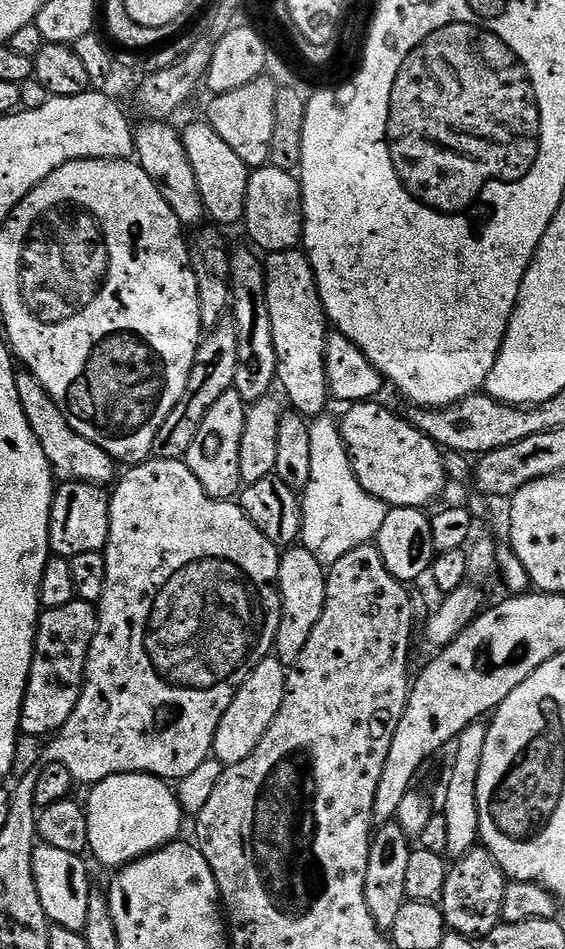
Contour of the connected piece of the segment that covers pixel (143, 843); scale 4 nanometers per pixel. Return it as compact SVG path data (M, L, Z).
M119 772L107 776L91 785L86 803L88 817L88 846L87 851L96 855L100 864L108 868L119 870L161 848L171 844L177 839L180 832L180 812L182 813L182 800L179 795L172 793L173 785L159 776L152 776L149 772Z

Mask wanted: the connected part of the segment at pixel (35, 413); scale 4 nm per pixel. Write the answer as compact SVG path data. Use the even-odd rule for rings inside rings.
M31 375L15 381L16 392L20 395L20 404L28 419L28 425L36 436L36 441L42 446L42 454L48 459L48 468L56 471L60 476L69 476L72 480L85 480L85 485L100 484L103 480L111 481L112 460L100 449L97 441L78 434L69 426L68 420L60 413L60 408L48 397L44 387Z

